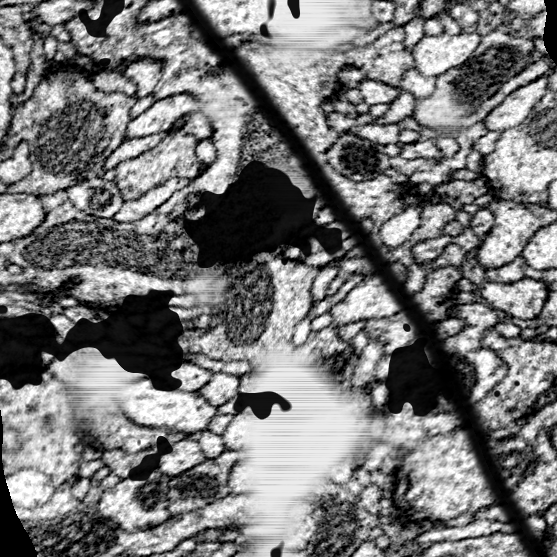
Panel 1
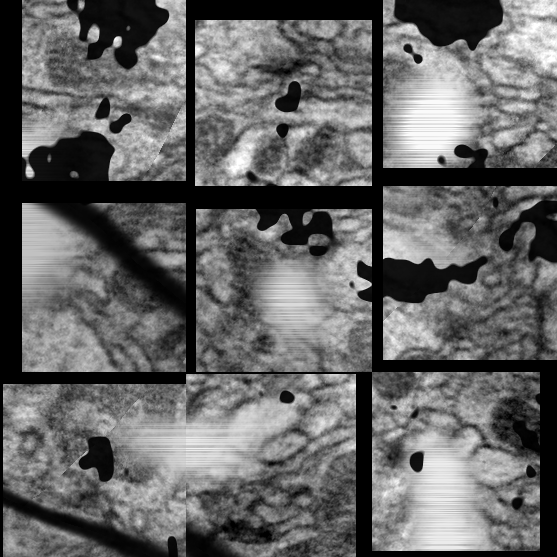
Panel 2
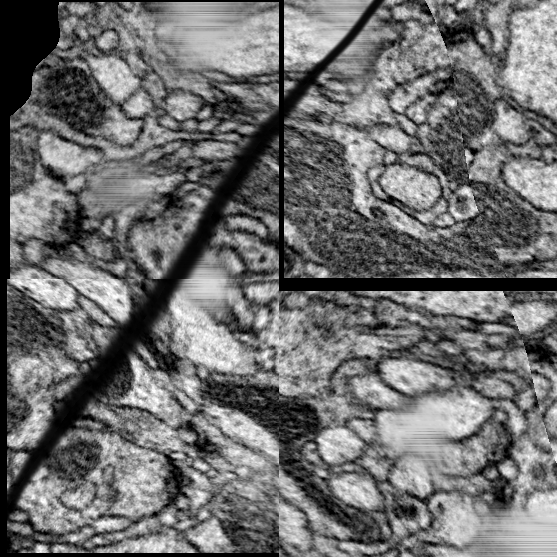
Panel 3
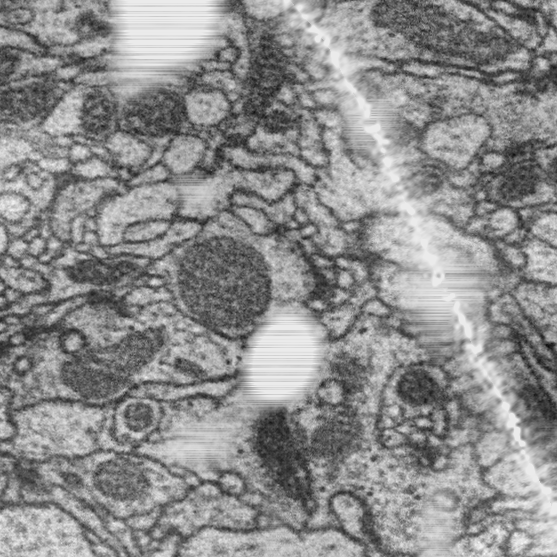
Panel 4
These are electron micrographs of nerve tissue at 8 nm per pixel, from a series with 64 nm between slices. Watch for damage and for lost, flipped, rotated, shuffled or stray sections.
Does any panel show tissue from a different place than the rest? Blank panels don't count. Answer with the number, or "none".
none

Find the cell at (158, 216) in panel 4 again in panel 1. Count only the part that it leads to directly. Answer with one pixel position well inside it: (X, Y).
(153, 403)

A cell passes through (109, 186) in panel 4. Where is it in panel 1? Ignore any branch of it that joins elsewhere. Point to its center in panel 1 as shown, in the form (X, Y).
(99, 421)

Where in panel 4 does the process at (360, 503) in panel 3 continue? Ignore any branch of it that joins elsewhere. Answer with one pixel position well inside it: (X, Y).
(205, 108)

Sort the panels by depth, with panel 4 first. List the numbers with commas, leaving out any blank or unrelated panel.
4, 2, 1, 3

